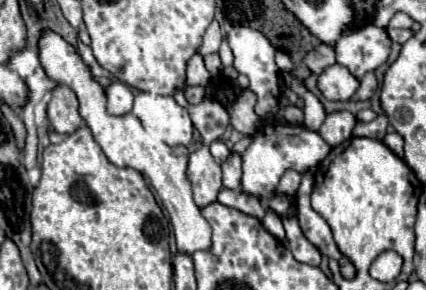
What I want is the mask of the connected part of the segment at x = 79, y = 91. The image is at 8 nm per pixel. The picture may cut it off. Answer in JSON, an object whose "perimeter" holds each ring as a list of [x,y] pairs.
{"perimeter":[[[42,30],[38,40],[38,58],[40,66],[44,68],[46,76],[58,84],[64,84],[74,90],[78,98],[78,110],[86,126],[90,128],[94,140],[100,144],[108,160],[120,168],[134,168],[138,170],[148,184],[156,190],[160,196],[164,208],[168,210],[168,216],[172,220],[172,228],[176,234],[178,250],[184,250],[188,254],[196,250],[208,250],[210,242],[210,226],[206,218],[200,214],[200,208],[194,204],[192,198],[192,184],[186,178],[186,164],[188,164],[188,148],[186,146],[168,146],[162,140],[154,138],[144,130],[140,120],[128,112],[122,116],[112,116],[106,110],[106,92],[104,88],[94,80],[90,68],[84,64],[80,54],[74,46],[70,46],[60,34],[52,30]]]}

